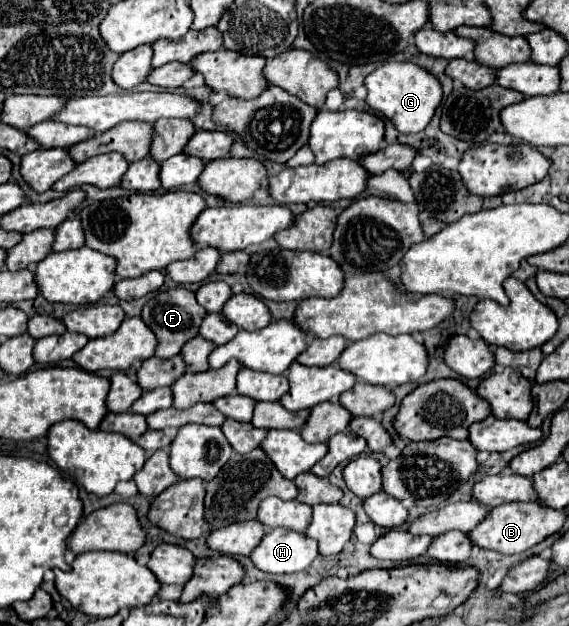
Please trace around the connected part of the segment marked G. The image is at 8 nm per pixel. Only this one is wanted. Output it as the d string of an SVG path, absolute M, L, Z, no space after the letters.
M392 61L392 63L380 65L366 77L364 85L368 89L368 97L366 97L368 105L372 109L378 109L388 119L392 119L396 129L402 133L422 131L430 123L438 105L442 103L440 81L430 71L418 67L416 63L408 63L408 61L404 63Z

